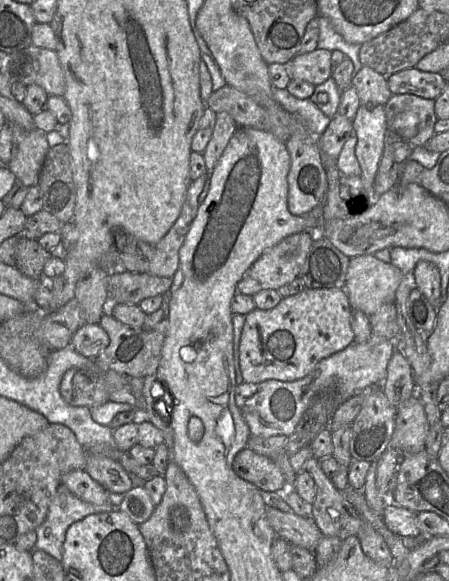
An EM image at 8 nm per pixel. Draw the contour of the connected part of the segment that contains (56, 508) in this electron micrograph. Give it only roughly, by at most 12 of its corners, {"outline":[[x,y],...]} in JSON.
{"outline":[[60,484],[44,521],[35,529],[34,549],[62,560],[71,524],[109,512]]}

